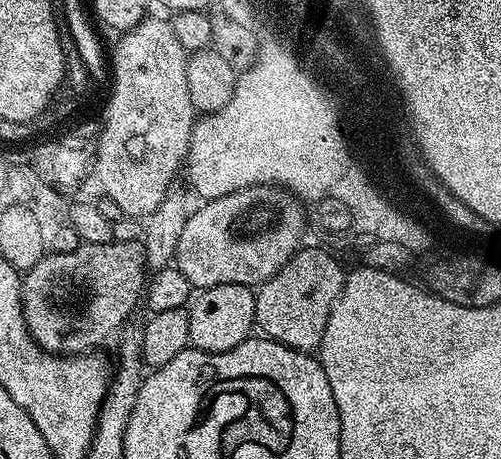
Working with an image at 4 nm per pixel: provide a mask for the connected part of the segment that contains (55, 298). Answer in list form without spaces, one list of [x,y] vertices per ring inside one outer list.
[[[87,242],[73,252],[46,253],[35,268],[24,271],[21,283],[21,307],[29,335],[48,354],[84,356],[96,351],[132,319],[146,285],[141,242]]]

